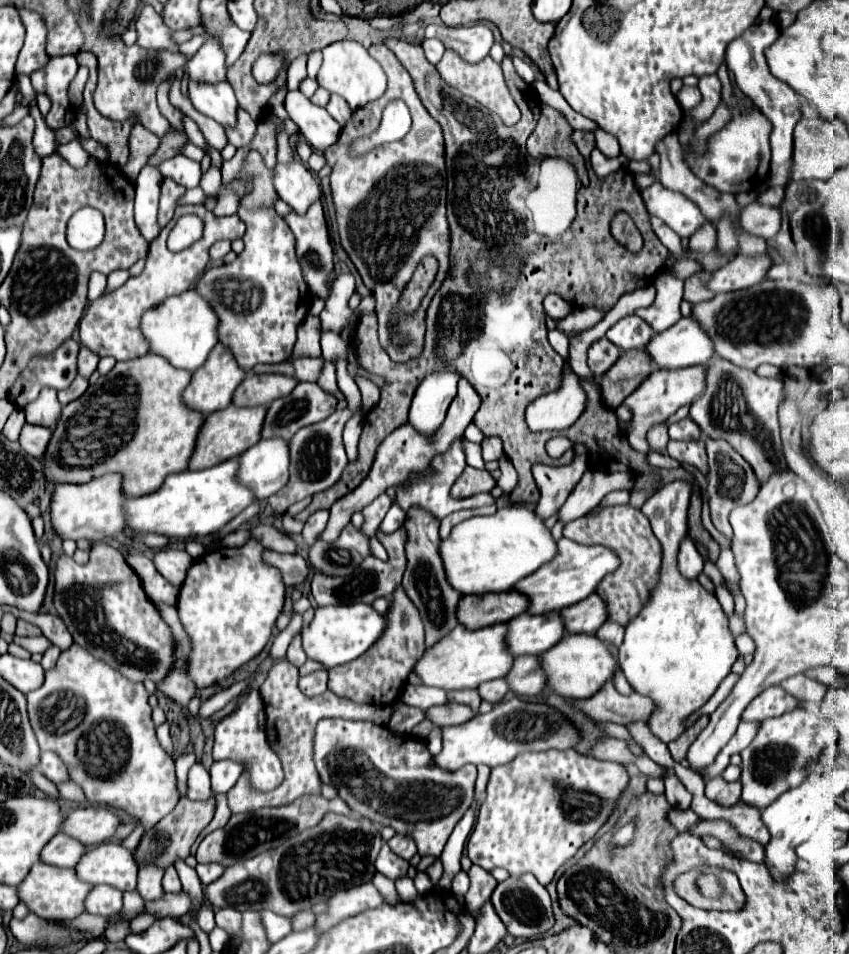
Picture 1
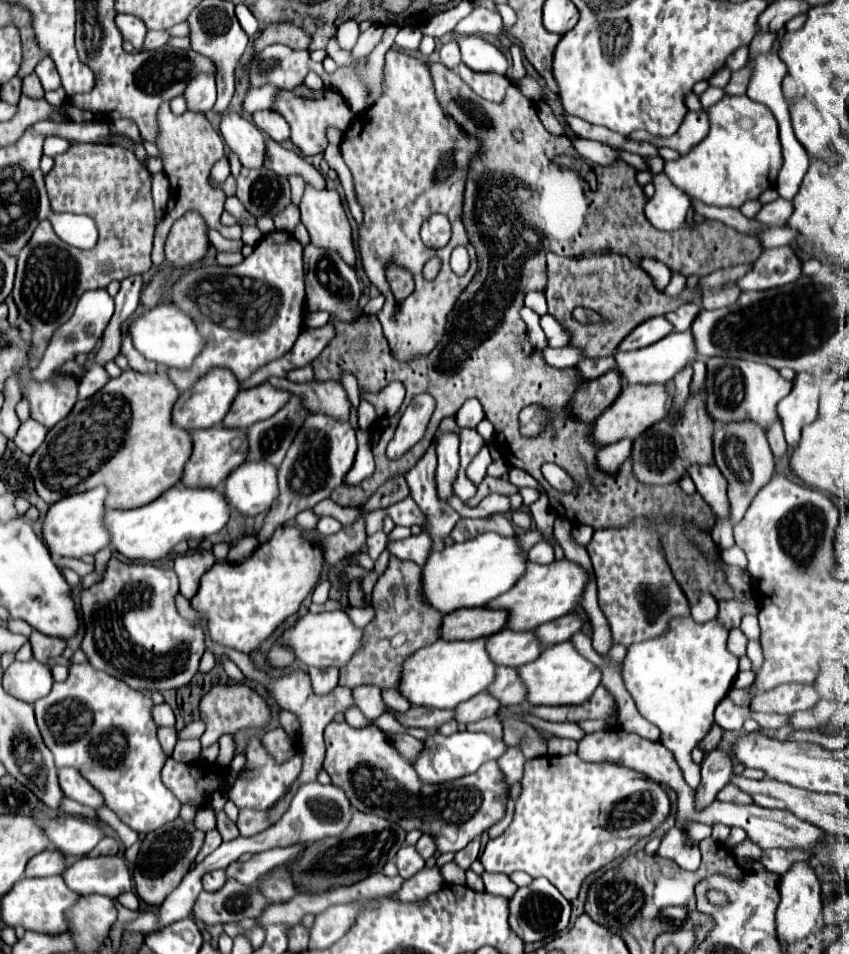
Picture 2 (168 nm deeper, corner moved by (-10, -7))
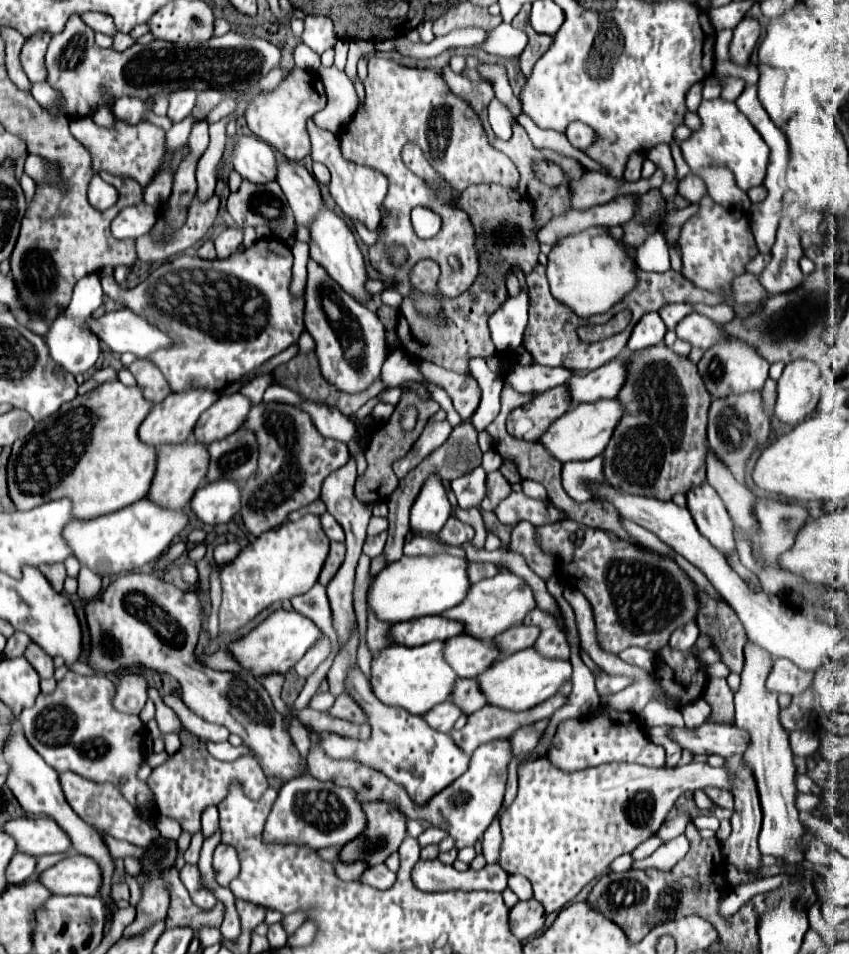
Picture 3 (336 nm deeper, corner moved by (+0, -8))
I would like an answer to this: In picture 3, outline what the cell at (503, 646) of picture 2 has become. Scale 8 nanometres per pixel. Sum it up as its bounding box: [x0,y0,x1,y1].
[443,635,499,679]

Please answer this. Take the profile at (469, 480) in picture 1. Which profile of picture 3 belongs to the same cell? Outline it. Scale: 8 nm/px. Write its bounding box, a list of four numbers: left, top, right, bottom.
[481,471,511,511]

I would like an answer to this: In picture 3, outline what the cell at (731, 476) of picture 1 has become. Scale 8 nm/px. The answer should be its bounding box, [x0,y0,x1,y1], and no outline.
[707,391,771,483]

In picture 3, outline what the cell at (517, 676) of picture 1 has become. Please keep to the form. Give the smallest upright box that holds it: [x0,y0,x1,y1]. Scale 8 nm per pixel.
[451,679,485,715]

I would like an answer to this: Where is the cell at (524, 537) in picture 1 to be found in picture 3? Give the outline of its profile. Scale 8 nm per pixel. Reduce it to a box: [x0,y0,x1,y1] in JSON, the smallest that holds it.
[367,555,469,623]

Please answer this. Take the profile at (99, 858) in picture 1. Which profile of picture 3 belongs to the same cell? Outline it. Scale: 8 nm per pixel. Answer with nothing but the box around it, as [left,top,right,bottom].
[39,855,101,895]

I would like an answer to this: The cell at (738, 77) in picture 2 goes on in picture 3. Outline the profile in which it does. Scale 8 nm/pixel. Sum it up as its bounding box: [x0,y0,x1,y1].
[721,77,745,101]

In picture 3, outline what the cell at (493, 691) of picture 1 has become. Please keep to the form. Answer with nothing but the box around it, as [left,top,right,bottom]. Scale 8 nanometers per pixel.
[421,701,461,733]

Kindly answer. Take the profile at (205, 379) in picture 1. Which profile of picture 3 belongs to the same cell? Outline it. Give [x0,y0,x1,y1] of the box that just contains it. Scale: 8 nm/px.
[139,389,219,447]

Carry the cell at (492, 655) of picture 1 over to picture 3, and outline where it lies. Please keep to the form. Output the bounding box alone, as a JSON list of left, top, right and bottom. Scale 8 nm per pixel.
[371,641,457,715]

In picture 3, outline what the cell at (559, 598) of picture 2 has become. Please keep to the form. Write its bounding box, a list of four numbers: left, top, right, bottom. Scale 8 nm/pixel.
[443,573,537,639]

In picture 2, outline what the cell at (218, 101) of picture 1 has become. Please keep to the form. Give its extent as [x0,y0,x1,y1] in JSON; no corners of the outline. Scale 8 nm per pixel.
[221,112,265,168]

